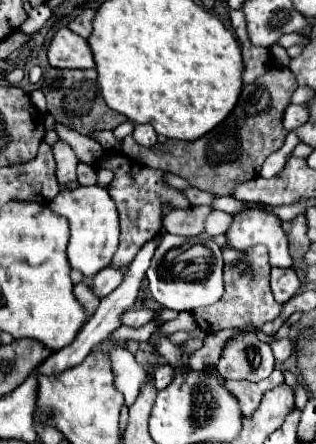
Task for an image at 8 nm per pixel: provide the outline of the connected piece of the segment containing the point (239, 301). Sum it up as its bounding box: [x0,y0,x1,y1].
[193,244,283,334]

